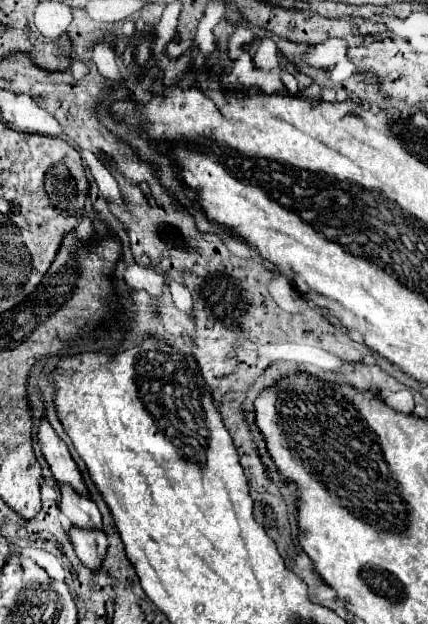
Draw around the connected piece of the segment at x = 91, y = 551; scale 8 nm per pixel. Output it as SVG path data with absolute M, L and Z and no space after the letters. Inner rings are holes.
M71 527L67 535L69 535L81 563L89 569L99 571L103 557L107 553L105 533L103 531L83 531L83 527Z

